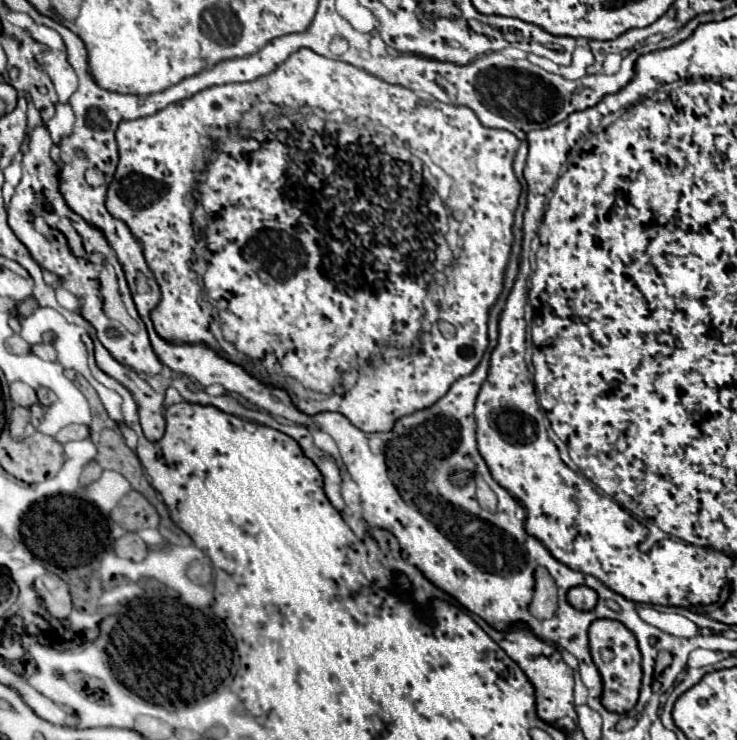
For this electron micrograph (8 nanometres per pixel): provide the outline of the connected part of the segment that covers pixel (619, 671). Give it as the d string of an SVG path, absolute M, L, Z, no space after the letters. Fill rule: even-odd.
M597 619L589 627L589 645L591 645L593 661L601 673L601 679L603 679L603 705L615 713L631 711L637 703L639 689L641 689L641 677L643 677L641 651L637 647L635 635L619 621ZM605 649L609 651L607 655L603 655Z

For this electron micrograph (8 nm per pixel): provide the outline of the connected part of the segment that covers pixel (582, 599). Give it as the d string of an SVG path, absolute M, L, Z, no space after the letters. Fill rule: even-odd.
M573 587L573 589L567 593L567 599L569 599L569 603L571 603L575 609L591 611L591 609L597 605L599 595L597 595L591 587Z

